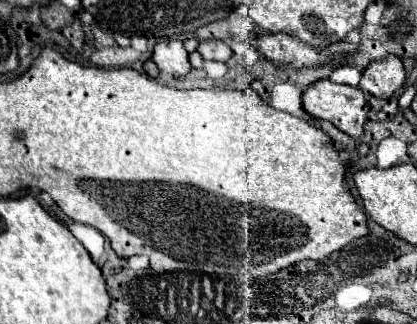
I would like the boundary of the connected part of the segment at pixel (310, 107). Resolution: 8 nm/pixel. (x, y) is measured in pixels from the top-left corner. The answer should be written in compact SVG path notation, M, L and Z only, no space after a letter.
M320 79L302 93L302 109L330 121L350 137L360 137L368 119L368 99L358 87L338 85L330 79Z

